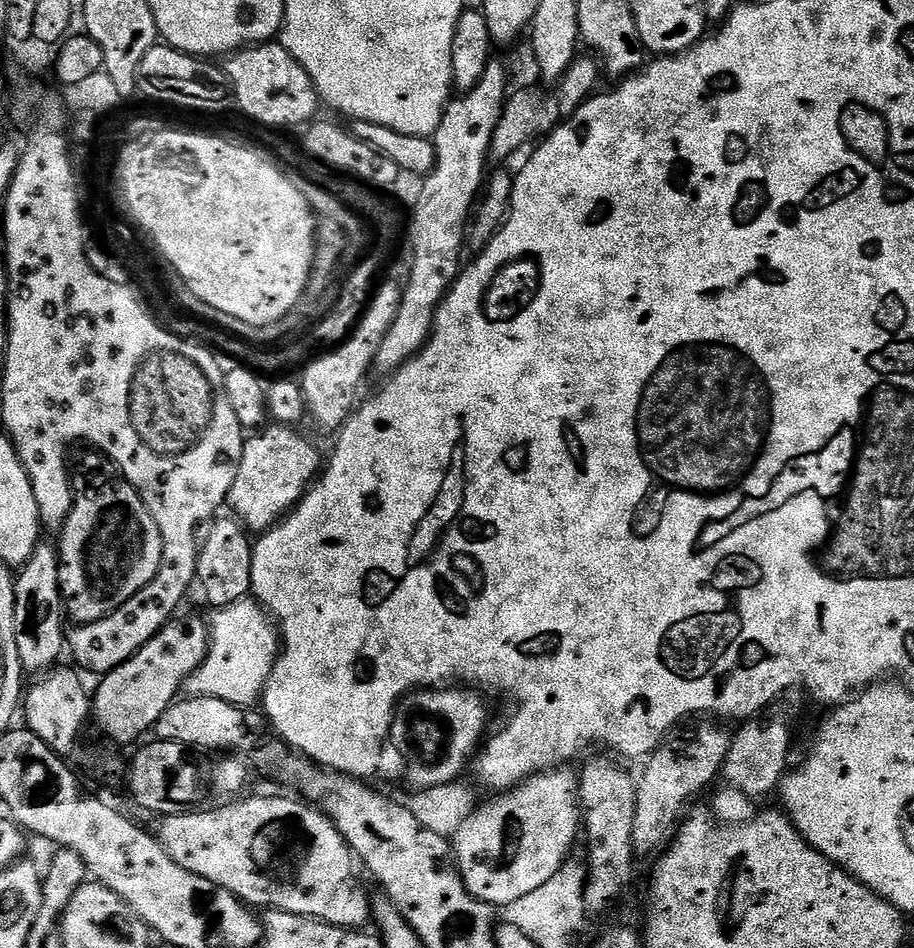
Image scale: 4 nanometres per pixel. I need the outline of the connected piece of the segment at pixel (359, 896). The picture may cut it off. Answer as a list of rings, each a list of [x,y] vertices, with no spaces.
[[[252,796],[249,800],[245,798],[235,799],[228,802],[225,808],[212,808],[209,812],[200,812],[201,810],[189,810],[187,812],[179,812],[173,816],[161,816],[155,822],[154,835],[159,840],[160,845],[166,850],[166,854],[170,854],[170,858],[174,858],[174,862],[178,862],[178,866],[182,866],[182,870],[190,870],[190,874],[198,874],[198,878],[206,878],[206,882],[214,882],[214,886],[218,886],[222,890],[226,890],[230,894],[234,894],[245,904],[253,909],[275,910],[278,912],[289,912],[295,916],[309,916],[312,920],[324,920],[328,924],[333,924],[339,928],[351,928],[353,930],[364,930],[369,926],[368,916],[370,920],[370,900],[368,904],[368,896],[360,889],[360,884],[356,881],[356,872],[352,869],[354,865],[354,853],[348,847],[348,843],[342,838],[342,834],[338,834],[336,824],[333,820],[324,815],[319,807],[313,806],[303,799],[295,798],[291,800],[288,796]]]

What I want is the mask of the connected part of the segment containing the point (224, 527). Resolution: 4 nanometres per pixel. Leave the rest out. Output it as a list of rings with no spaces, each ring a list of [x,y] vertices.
[[[216,518],[211,521],[210,527],[207,529],[207,531],[209,530],[208,537],[206,537],[205,540],[203,537],[196,554],[196,584],[198,588],[204,591],[204,596],[212,603],[211,607],[213,609],[225,608],[233,604],[235,600],[243,600],[252,590],[253,541],[250,539],[250,533],[248,529],[235,518],[227,518],[228,520],[220,519],[221,518]]]

